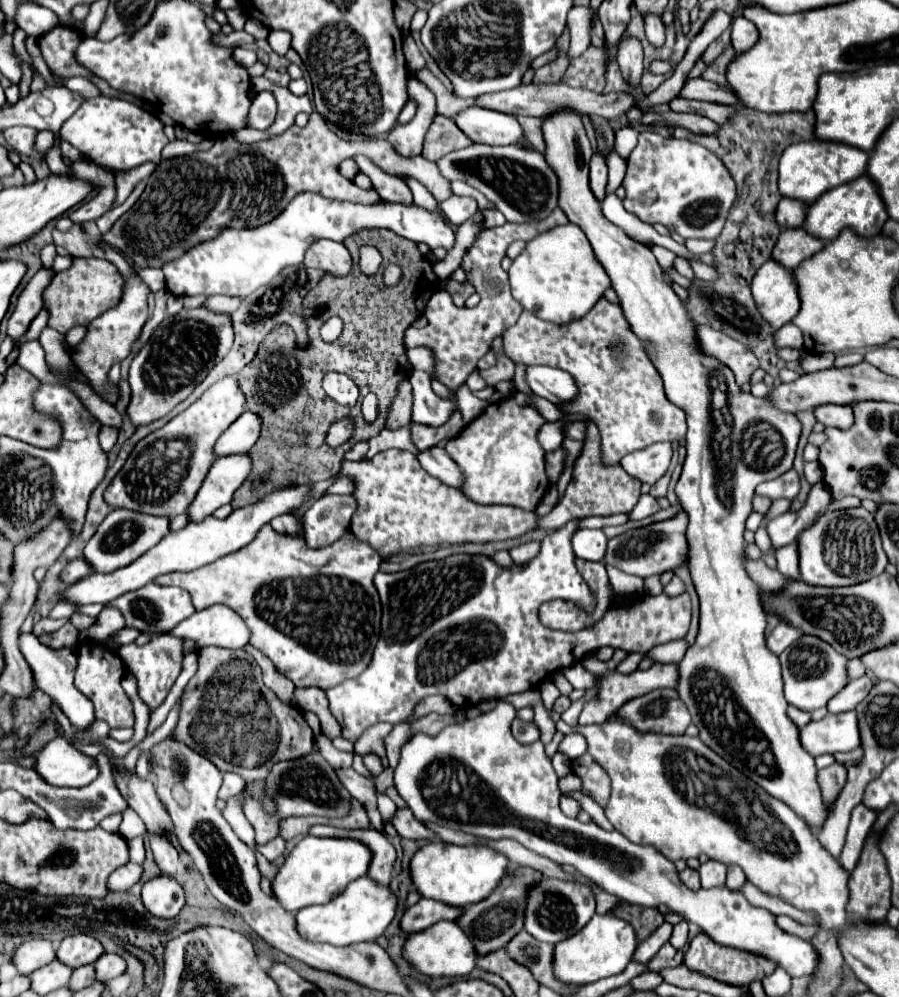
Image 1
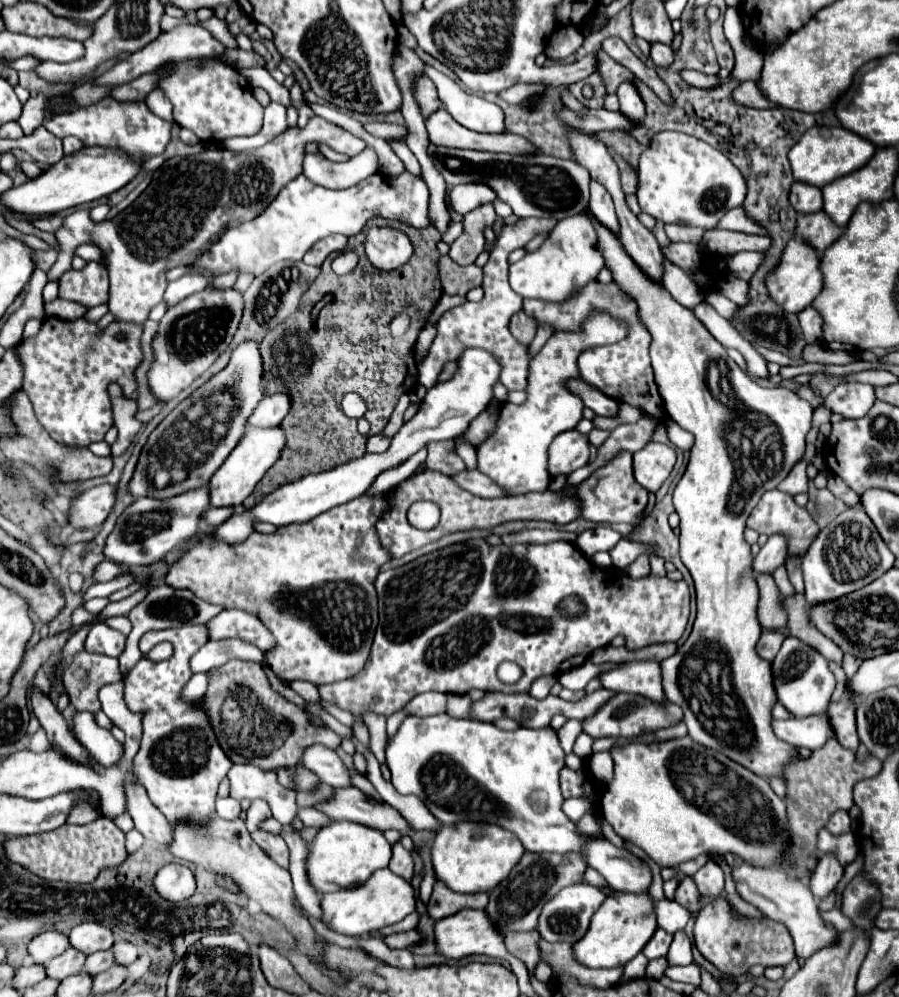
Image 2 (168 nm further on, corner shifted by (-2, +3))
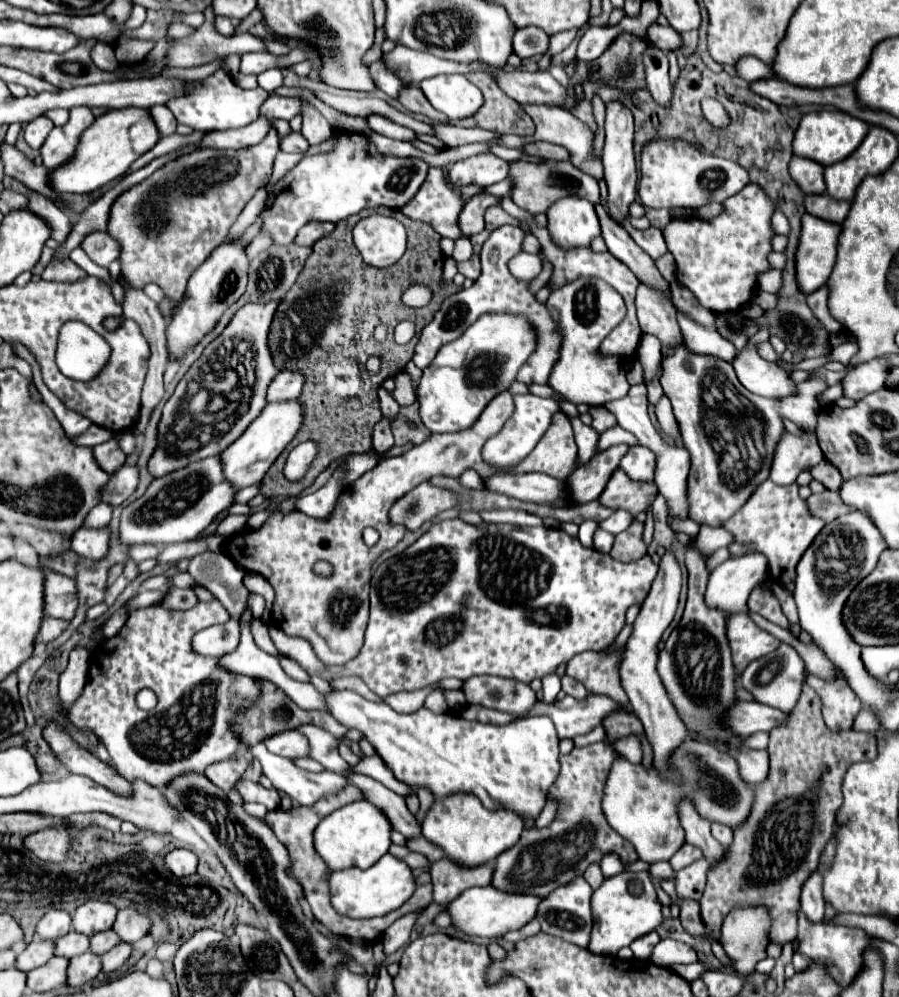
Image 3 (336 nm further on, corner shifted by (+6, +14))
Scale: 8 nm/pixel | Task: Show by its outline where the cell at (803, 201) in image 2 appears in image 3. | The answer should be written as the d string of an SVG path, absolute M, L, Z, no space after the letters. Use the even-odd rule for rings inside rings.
M794 155L790 161L790 175L798 183L798 187L804 189L806 195L816 195L824 193L824 167L812 159L804 159Z

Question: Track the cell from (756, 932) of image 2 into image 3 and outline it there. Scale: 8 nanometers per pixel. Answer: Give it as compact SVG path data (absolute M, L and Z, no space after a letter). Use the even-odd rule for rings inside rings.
M806 683L802 687L800 699L794 709L788 713L786 721L770 731L770 773L768 779L754 785L754 803L752 811L742 825L734 829L734 841L726 847L726 855L722 861L710 865L708 869L708 883L702 895L702 921L708 929L708 935L718 939L718 929L722 925L722 917L736 907L750 907L750 905L764 905L770 909L772 915L772 931L770 941L778 941L780 945L790 943L796 939L796 923L798 923L798 909L800 909L800 891L804 881L818 871L820 855L834 835L834 817L836 809L842 805L842 779L844 773L852 763L864 761L866 755L872 761L878 755L876 737L864 731L830 731L822 719L822 701Z

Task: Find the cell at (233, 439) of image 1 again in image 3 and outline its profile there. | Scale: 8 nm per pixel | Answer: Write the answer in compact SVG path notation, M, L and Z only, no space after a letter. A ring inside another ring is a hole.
M280 371L278 377L274 377L274 381L270 383L268 389L268 401L288 401L294 397L300 397L304 387L304 375L296 373L296 371Z

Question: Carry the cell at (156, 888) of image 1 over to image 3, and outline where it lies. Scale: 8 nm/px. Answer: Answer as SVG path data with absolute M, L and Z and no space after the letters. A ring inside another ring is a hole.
M174 849L166 855L166 867L176 875L176 877L184 877L184 875L192 875L196 873L198 867L198 857L194 851L190 849Z

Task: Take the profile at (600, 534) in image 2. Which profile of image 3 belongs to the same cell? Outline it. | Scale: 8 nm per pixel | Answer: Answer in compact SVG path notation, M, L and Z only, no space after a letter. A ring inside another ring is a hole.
M618 509L614 515L610 515L608 519L600 521L600 527L606 529L608 533L612 533L612 535L618 535L618 533L626 531L632 525L632 521L634 521L632 513L624 511L624 509Z

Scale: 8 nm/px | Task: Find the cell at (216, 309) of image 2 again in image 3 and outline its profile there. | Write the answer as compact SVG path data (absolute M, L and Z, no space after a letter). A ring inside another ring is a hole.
M236 237L228 243L218 245L210 257L194 271L194 275L188 281L188 291L184 301L180 303L178 313L172 317L166 335L168 335L168 349L172 357L184 355L188 349L192 349L204 335L208 335L222 313L238 301L238 297L246 291L246 281L248 281L248 267L250 261L246 257L246 245L242 237Z

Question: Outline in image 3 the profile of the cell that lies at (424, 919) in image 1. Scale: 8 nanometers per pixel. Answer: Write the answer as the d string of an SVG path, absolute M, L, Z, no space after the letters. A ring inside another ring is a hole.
M440 859L430 869L434 885L434 901L446 905L470 887L488 885L492 881L492 873L494 873L492 863L484 863L478 867L464 867L452 859Z

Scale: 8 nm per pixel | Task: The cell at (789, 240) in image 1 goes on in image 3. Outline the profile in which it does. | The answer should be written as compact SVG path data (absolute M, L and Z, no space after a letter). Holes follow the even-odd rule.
M826 193L806 197L806 213L832 223L842 223L850 211L850 205L852 205L850 201L838 201Z

